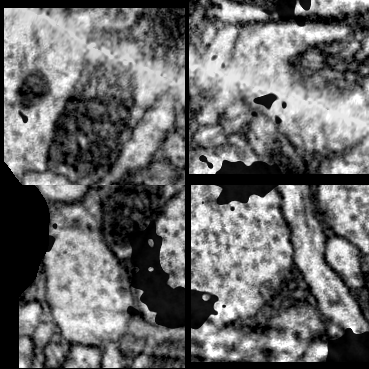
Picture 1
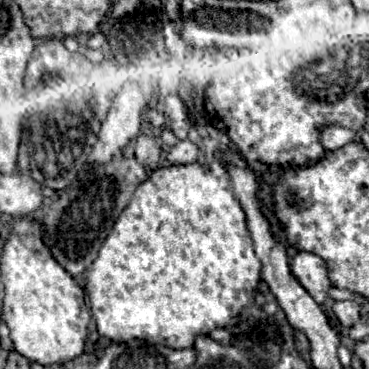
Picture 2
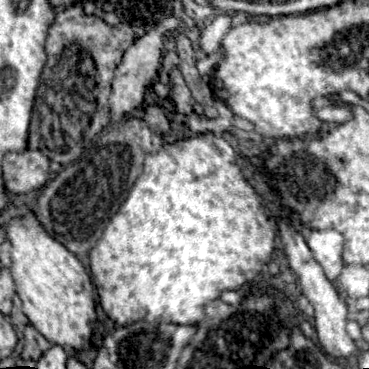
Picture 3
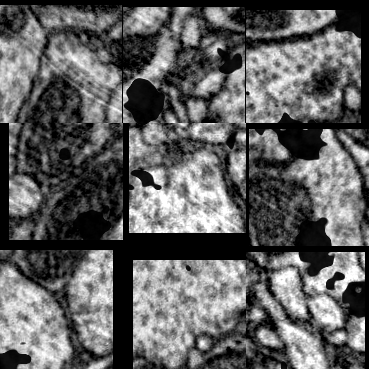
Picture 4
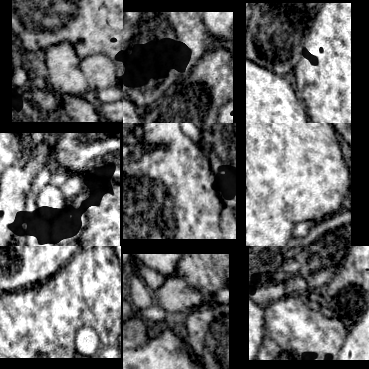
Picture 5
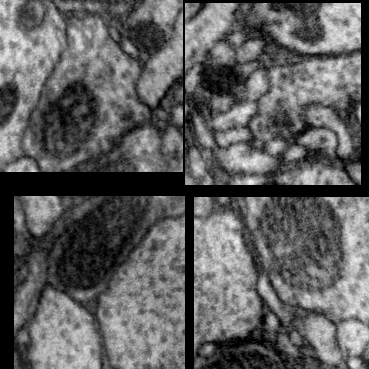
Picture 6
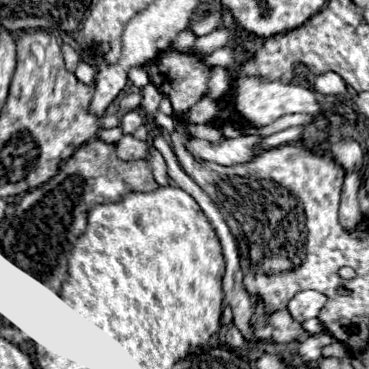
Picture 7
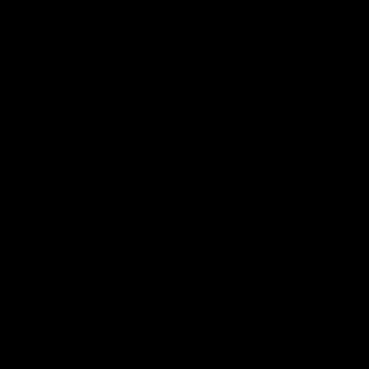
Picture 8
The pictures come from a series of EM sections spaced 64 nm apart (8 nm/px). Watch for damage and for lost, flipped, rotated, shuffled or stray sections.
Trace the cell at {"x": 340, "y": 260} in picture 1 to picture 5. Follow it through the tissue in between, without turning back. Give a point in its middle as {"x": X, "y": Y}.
{"x": 66, "y": 79}

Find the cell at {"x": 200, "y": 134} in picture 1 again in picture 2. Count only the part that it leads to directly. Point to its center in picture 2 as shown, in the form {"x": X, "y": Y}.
{"x": 184, "y": 152}

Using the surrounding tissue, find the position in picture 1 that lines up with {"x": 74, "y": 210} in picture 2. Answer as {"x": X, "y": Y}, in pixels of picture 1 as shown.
{"x": 122, "y": 200}

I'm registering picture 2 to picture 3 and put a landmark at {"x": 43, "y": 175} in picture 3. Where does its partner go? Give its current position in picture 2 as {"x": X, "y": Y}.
{"x": 38, "y": 198}

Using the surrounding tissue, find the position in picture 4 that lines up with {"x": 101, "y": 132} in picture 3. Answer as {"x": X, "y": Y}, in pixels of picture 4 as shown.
{"x": 92, "y": 157}

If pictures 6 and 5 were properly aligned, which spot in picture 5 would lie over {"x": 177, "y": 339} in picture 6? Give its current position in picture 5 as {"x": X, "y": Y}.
{"x": 260, "y": 231}

